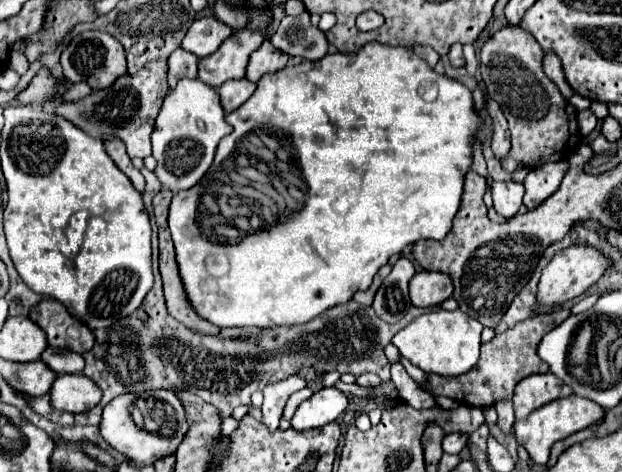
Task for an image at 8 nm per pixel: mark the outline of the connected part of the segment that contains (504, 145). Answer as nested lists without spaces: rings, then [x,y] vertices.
[[[488,103],[488,113],[494,121],[494,139],[492,139],[492,153],[496,157],[496,161],[502,161],[508,151],[510,151],[510,131],[508,131],[508,123],[506,117],[502,115],[500,107],[496,103]]]

